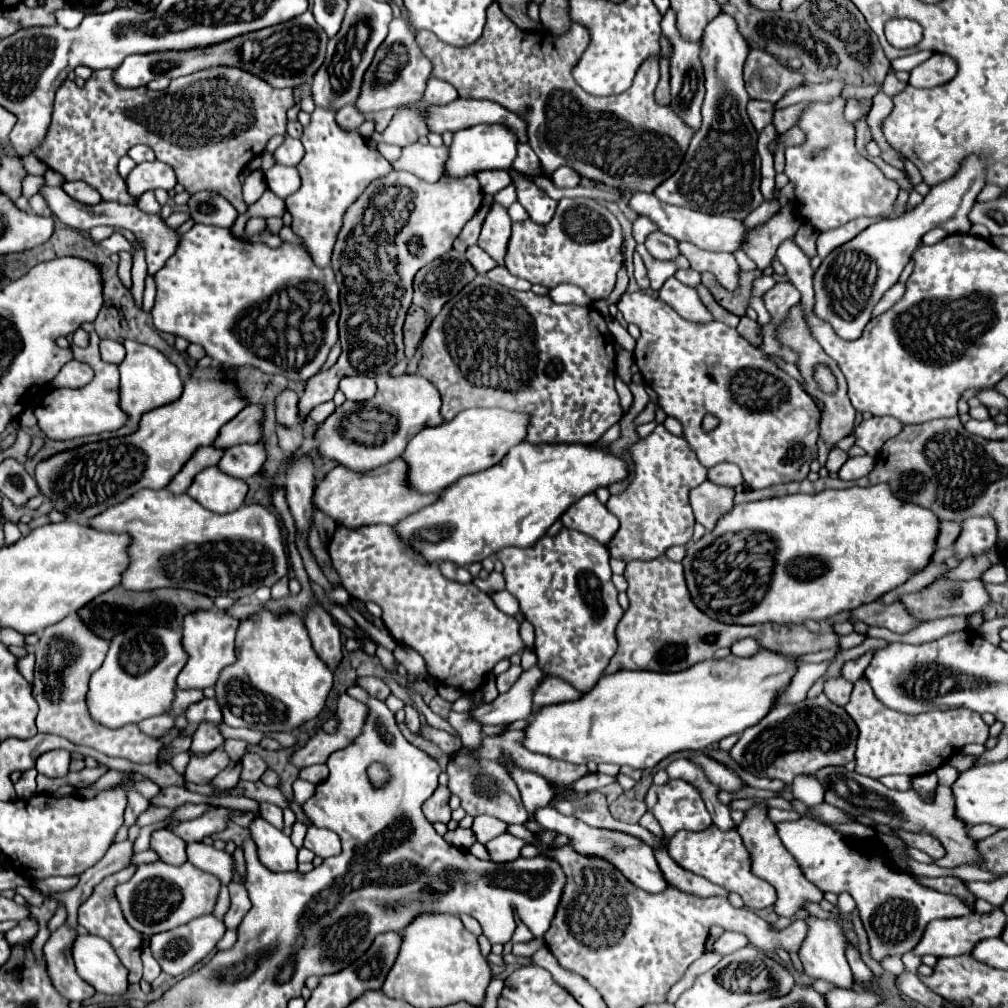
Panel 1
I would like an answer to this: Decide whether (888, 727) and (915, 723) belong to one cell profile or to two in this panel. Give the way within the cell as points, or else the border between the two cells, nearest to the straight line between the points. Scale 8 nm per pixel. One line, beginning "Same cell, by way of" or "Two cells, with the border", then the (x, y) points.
Same cell, by way of (902, 732)

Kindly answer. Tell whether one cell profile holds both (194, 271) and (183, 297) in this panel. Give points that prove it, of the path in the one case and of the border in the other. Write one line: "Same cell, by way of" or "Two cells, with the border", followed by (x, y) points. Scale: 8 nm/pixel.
Same cell, by way of (189, 282)

